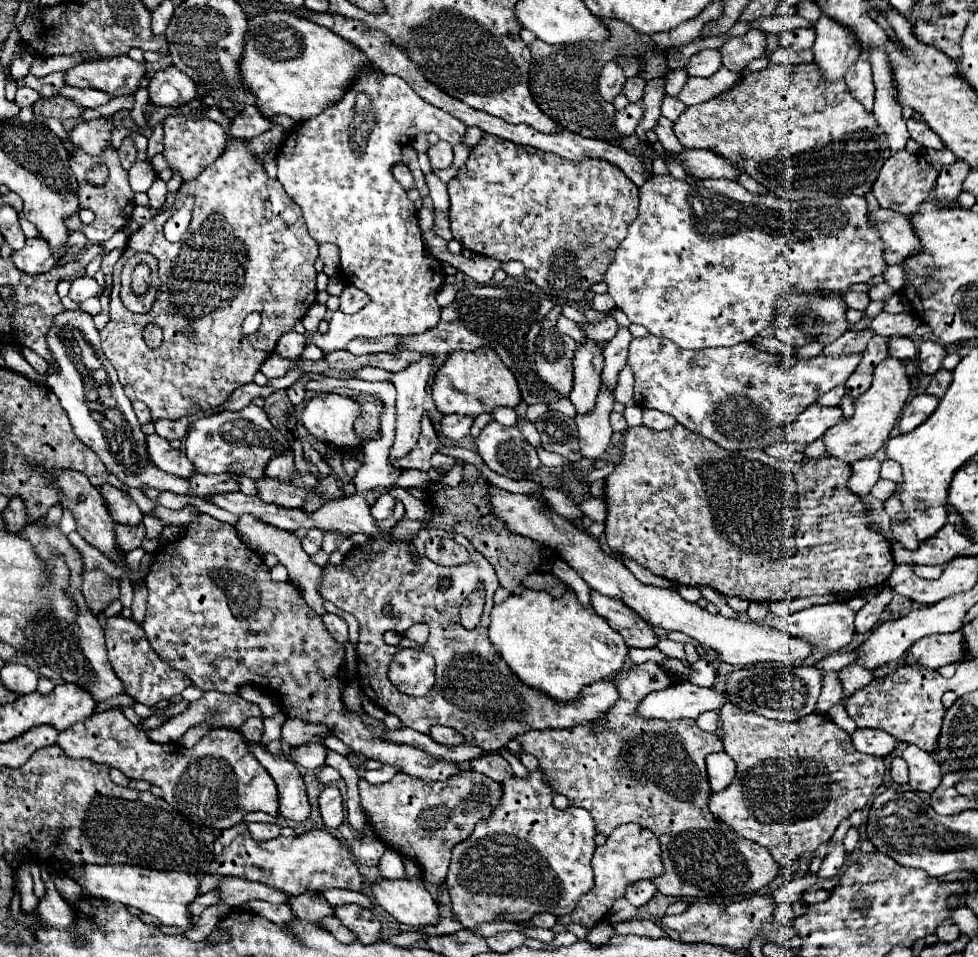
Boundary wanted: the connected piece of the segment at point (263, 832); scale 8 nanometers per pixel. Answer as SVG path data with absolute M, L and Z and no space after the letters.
M249 824L249 832L253 836L253 840L257 842L263 842L263 840L273 840L281 834L281 828L277 824Z

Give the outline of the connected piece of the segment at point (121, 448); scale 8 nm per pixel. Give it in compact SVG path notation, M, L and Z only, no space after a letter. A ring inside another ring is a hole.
M63 310L49 328L47 348L53 354L55 366L47 374L45 384L51 386L61 406L67 410L77 438L83 440L87 446L95 448L99 458L107 464L107 470L111 470L127 488L131 486L137 488L147 484L149 488L157 488L161 492L171 490L175 494L187 494L185 478L171 476L151 466L151 460L147 458L147 448L145 448L145 434L141 432L141 424L135 418L131 400L125 396L125 390L117 378L117 370L103 356L99 332L93 324L93 316L83 310ZM85 350L93 350L95 358L101 364L101 372L105 380L97 380L99 370L87 370Z

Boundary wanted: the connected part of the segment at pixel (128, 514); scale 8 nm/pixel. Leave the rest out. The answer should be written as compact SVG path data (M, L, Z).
M103 484L99 490L103 492L103 498L107 498L107 506L111 506L111 514L115 514L115 522L133 526L143 520L143 512L127 492L121 492L111 484Z

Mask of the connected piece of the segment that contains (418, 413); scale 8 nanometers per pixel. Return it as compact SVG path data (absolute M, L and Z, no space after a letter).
M427 356L427 358L421 358L419 362L409 364L405 370L391 374L391 382L397 388L397 404L395 404L395 410L397 410L395 422L397 424L395 424L395 442L393 442L391 452L389 452L389 462L397 462L399 458L405 458L417 444L419 424L423 418L423 398L425 398L425 388L427 388L431 364L433 364L433 360Z

